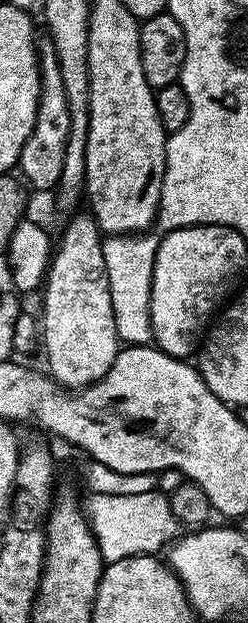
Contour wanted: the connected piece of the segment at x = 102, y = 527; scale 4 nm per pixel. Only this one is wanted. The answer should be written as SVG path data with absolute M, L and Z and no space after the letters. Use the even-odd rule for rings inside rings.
M156 488L148 492L136 492L132 496L96 493L90 494L87 499L87 502L84 502L84 513L105 563L109 564L116 560L128 559L137 554L157 555L160 552L158 550L169 547L179 537L180 527L176 516L172 516L169 497Z

